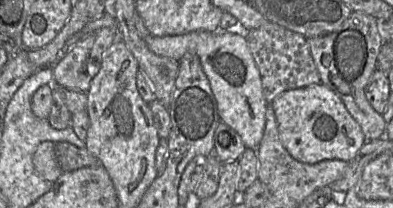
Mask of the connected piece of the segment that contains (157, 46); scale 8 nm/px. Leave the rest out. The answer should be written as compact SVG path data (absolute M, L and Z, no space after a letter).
M218 30L163 37L149 35L144 39L148 49L162 57L180 61L185 54L195 53L209 80L221 121L238 133L246 148L257 149L264 134L268 103L263 94L259 70L245 37L239 33Z

